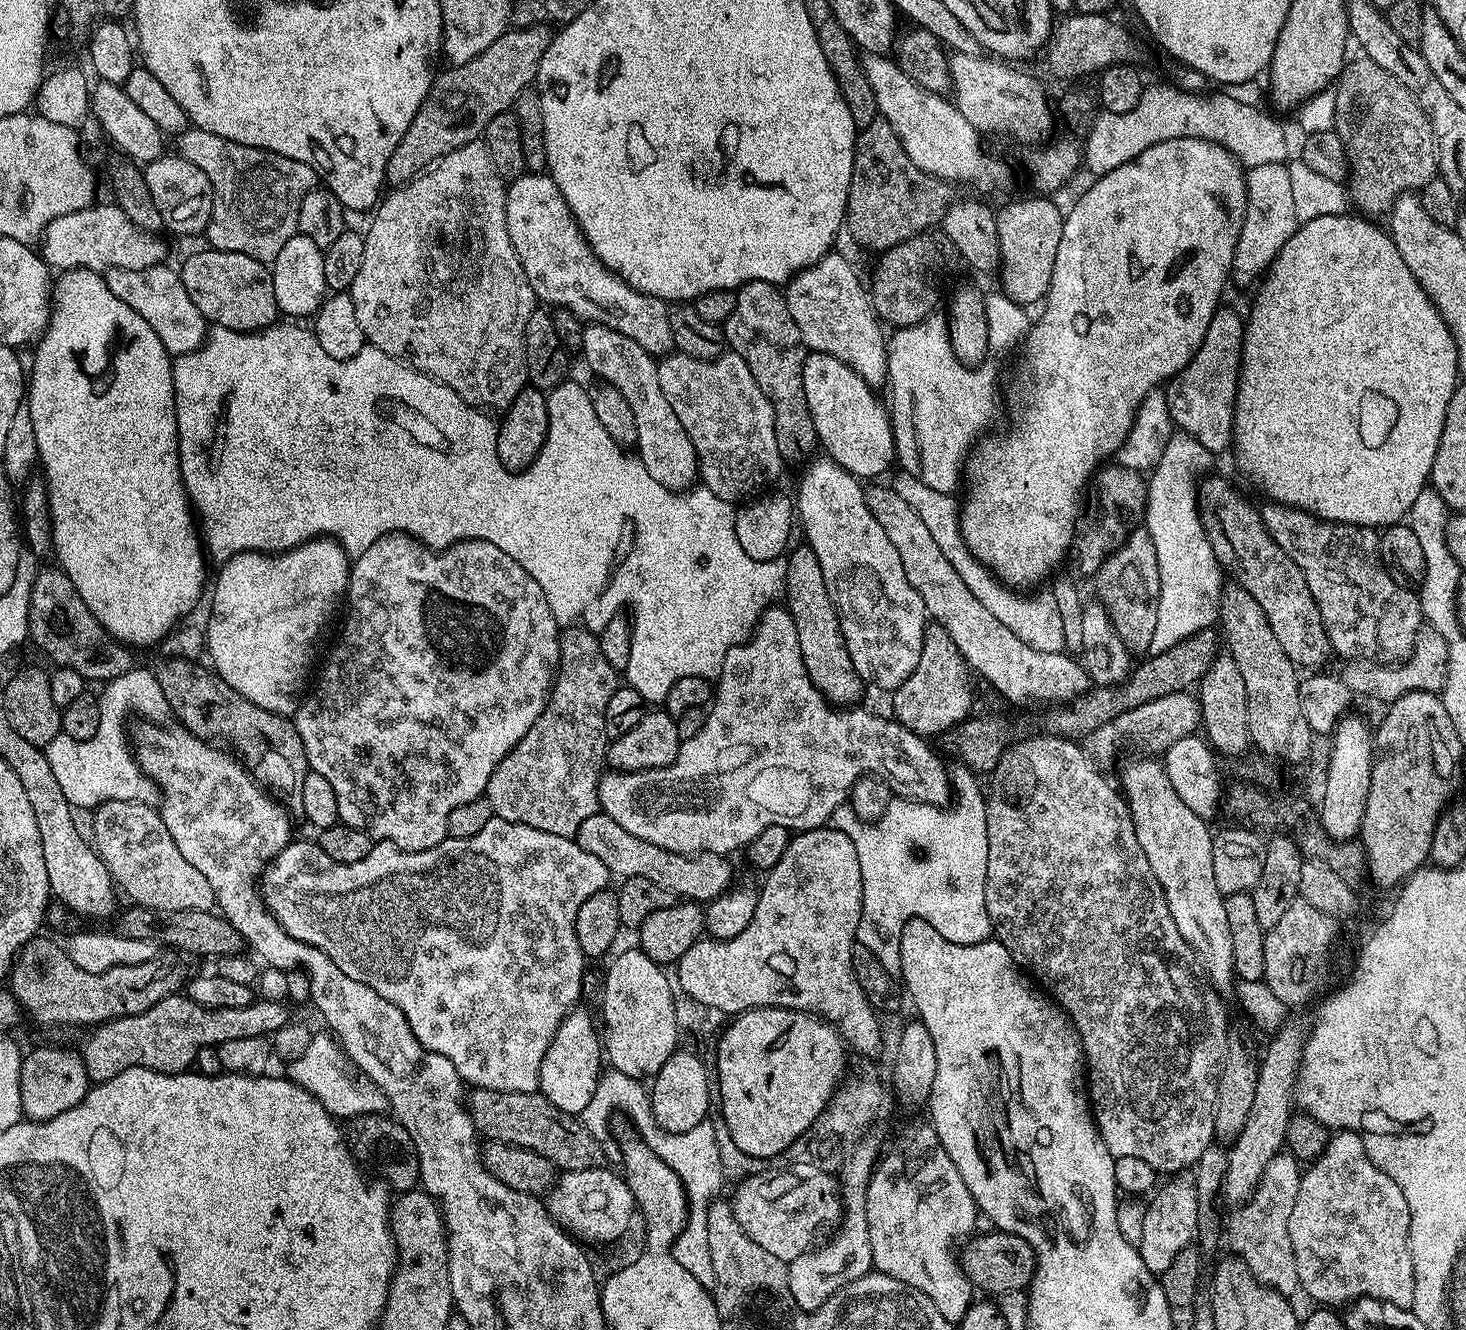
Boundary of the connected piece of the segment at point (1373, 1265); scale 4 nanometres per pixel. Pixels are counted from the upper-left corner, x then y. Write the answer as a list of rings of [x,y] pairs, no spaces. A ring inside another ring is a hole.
[[[1336,1130],[1328,1137],[1328,1145],[1317,1160],[1303,1169],[1298,1199],[1290,1214],[1290,1246],[1294,1246],[1294,1262],[1298,1262],[1300,1288],[1320,1306],[1347,1305],[1369,1296],[1399,1308],[1411,1309],[1414,1302],[1414,1262],[1410,1254],[1410,1206],[1406,1194],[1398,1190],[1398,1182],[1390,1178],[1366,1154],[1358,1132]]]

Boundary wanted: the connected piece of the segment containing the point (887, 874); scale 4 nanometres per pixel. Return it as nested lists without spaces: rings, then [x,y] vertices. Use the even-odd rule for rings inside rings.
[[[963,766],[957,767],[955,770],[957,772],[954,772],[954,788],[958,793],[958,800],[960,796],[960,805],[957,808],[893,798],[890,806],[886,806],[886,812],[882,814],[880,820],[875,822],[859,820],[850,806],[841,806],[838,810],[834,810],[830,821],[831,827],[837,828],[842,834],[846,834],[850,838],[850,842],[854,842],[854,850],[858,850],[858,858],[860,859],[860,869],[862,870],[862,918],[858,922],[856,940],[862,946],[868,947],[874,953],[874,958],[878,958],[878,962],[882,962],[882,966],[886,966],[886,970],[890,970],[890,974],[895,977],[900,976],[900,931],[910,918],[917,916],[926,922],[930,922],[930,926],[934,926],[934,930],[938,930],[938,934],[942,934],[942,938],[959,944],[977,944],[993,935],[990,914],[986,910],[986,862],[988,861],[986,800],[982,792],[980,796],[980,788],[976,785],[977,777],[973,773]]]

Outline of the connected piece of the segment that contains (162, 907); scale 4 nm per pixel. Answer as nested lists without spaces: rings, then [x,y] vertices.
[[[111,800],[95,809],[93,816],[96,817],[92,820],[92,836],[90,832],[91,843],[94,845],[96,853],[100,855],[100,861],[110,870],[117,889],[123,895],[125,892],[132,899],[129,901],[133,905],[149,908],[155,912],[177,912],[178,910],[194,910],[195,912],[199,912],[201,910],[211,909],[215,905],[216,899],[214,898],[214,890],[210,890],[210,882],[206,882],[206,878],[202,878],[202,873],[196,867],[190,866],[190,862],[186,862],[186,858],[182,858],[182,853],[178,851],[178,846],[174,846],[174,838],[170,838],[170,830],[166,830],[166,822],[162,822],[159,811],[153,805],[140,804],[136,800]]]

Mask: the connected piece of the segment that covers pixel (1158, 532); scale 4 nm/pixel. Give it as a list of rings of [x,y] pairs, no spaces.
[[[1147,484],[1148,496],[1142,513],[1143,527],[1147,528],[1154,542],[1158,556],[1158,578],[1160,579],[1160,597],[1158,598],[1158,626],[1154,626],[1154,638],[1151,651],[1170,650],[1187,636],[1192,636],[1204,628],[1217,623],[1222,591],[1222,569],[1210,542],[1206,530],[1200,521],[1200,502],[1198,488],[1188,488],[1188,484]]]

